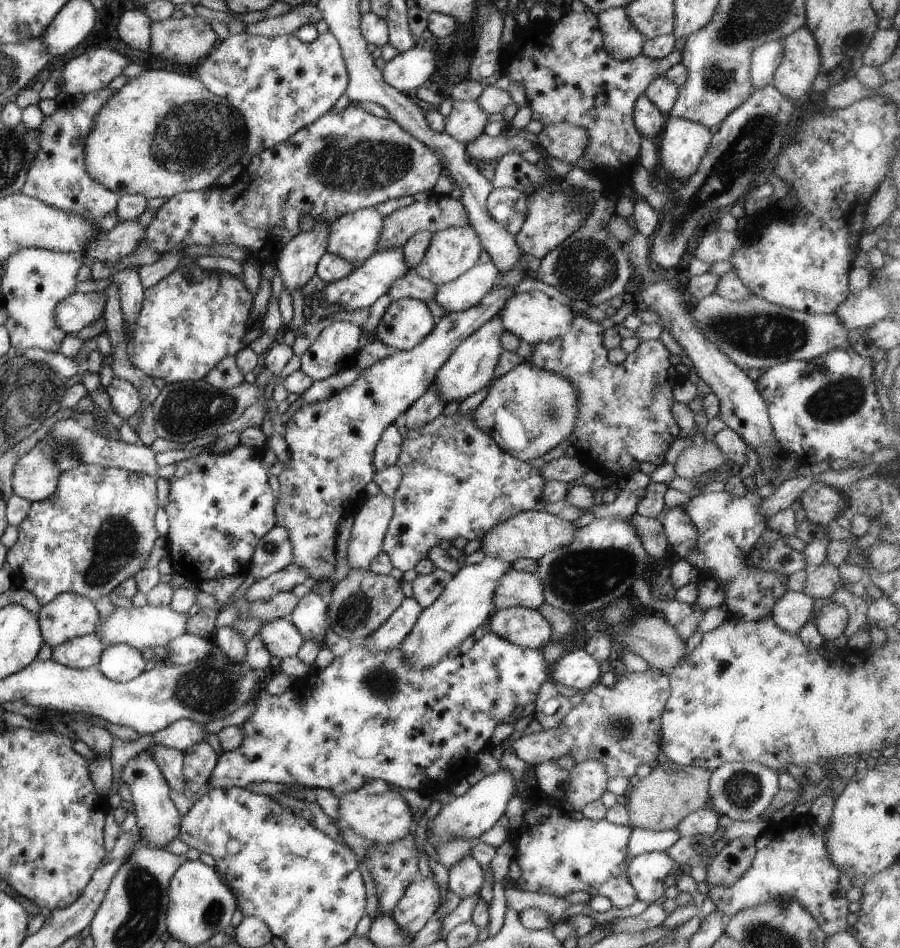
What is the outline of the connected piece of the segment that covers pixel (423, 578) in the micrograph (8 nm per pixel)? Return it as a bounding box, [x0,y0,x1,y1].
[412,566,453,609]

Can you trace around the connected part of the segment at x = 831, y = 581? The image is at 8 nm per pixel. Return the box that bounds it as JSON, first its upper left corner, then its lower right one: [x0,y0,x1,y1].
[802,560,842,599]

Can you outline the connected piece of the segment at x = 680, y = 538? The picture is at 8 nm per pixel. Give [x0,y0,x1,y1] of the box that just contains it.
[661,506,697,560]

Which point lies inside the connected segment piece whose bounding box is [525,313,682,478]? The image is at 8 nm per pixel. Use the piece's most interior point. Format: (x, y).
(624, 418)

